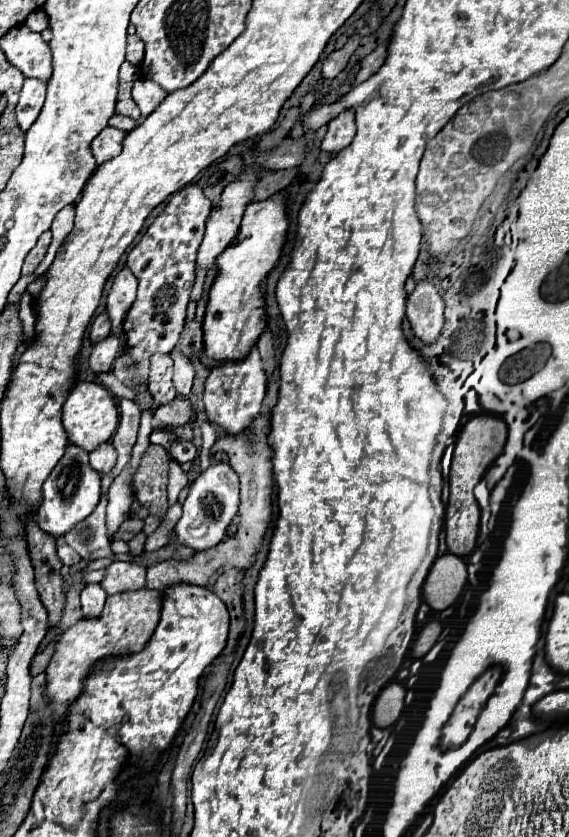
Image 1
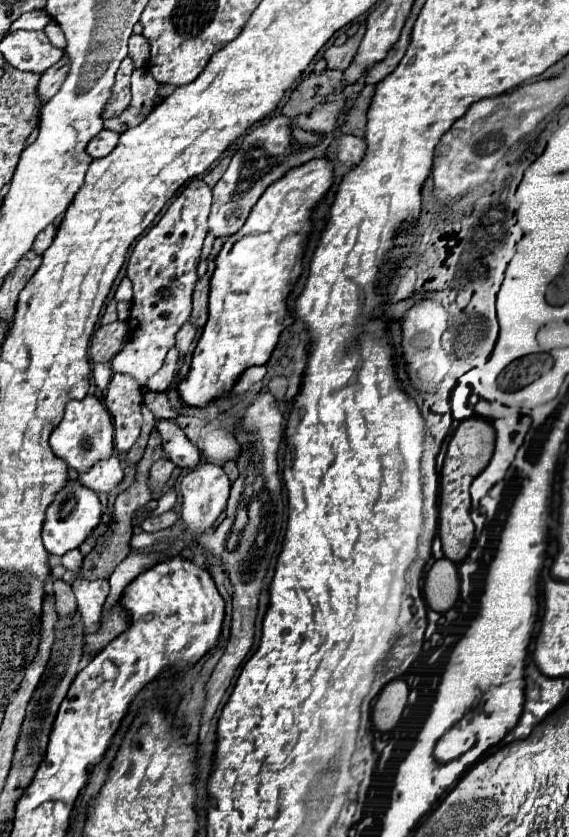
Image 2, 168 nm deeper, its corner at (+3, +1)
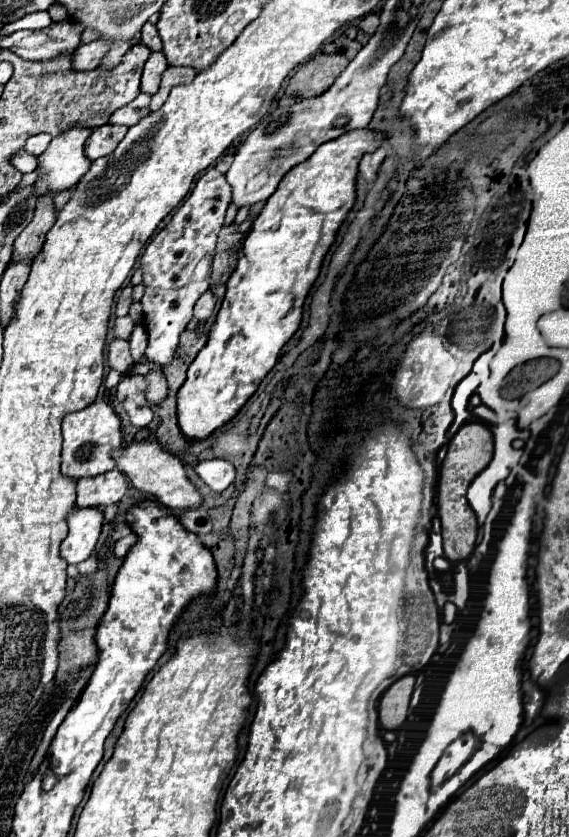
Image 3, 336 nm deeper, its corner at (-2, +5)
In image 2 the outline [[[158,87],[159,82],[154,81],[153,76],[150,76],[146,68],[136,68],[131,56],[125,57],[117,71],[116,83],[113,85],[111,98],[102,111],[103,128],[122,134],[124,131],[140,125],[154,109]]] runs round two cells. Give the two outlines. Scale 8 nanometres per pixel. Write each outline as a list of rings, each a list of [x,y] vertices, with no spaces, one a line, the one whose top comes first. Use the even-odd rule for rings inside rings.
[[[131,56],[125,57],[120,63],[116,74],[116,83],[113,85],[111,98],[107,101],[102,111],[102,119],[111,119],[118,117],[125,112],[132,98],[130,88],[133,70],[136,68],[135,62]]]
[[[135,68],[131,77],[132,98],[125,112],[118,117],[106,119],[103,128],[122,134],[140,125],[154,109],[159,82],[154,81],[146,68]]]

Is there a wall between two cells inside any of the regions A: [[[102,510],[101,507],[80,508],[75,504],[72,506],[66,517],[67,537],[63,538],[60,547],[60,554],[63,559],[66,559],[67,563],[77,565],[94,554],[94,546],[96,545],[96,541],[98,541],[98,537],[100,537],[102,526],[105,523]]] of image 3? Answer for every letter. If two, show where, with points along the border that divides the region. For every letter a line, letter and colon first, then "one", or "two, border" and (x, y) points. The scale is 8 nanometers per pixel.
A: one

